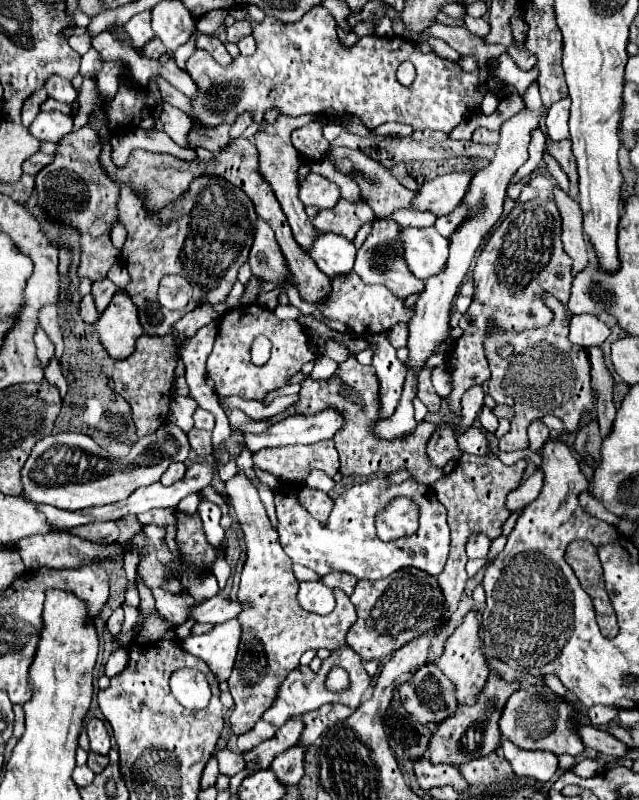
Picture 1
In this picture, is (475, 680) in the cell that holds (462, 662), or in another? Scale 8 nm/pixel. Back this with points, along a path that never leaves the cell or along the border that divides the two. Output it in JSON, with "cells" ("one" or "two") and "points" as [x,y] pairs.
{"cells":"one","points":[[470,679]]}

